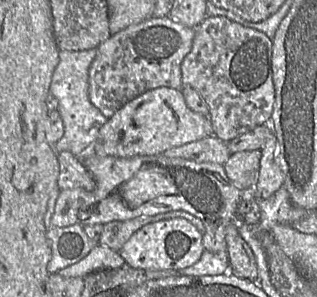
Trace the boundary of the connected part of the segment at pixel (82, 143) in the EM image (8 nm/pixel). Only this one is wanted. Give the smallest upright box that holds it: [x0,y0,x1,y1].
[50,48,108,156]

